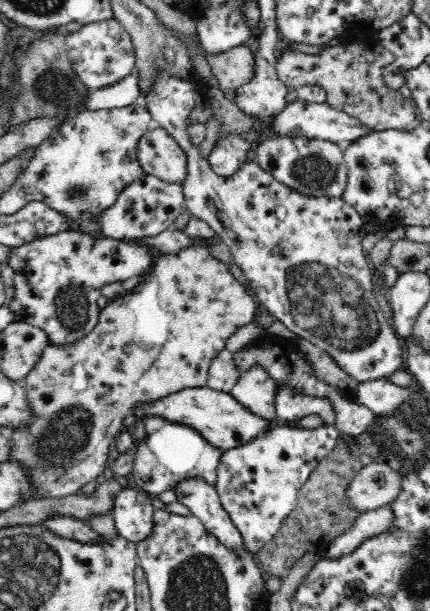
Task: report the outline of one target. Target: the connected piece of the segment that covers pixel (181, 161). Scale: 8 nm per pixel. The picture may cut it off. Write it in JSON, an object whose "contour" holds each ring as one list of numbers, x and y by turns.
{"contour":[[158,125,139,139,138,160,148,175,181,186,185,182,188,156,167,130]]}

